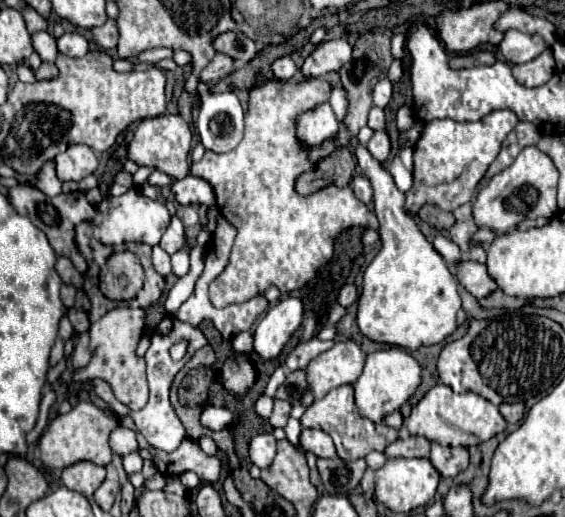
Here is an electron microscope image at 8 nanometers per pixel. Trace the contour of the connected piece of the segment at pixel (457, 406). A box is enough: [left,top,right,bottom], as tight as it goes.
[407,383,507,445]

